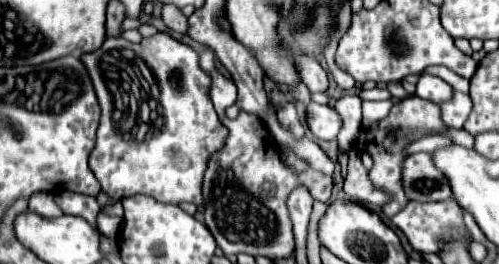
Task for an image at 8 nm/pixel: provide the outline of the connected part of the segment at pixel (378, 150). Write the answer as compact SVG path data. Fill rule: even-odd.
M413 95L413 97L405 97L399 103L395 103L391 107L391 113L383 121L379 121L373 129L359 133L359 137L357 137L357 149L367 151L373 157L373 167L369 171L369 179L371 179L371 183L377 189L385 191L391 197L391 201L381 207L381 211L383 211L385 217L395 215L407 203L407 197L403 195L401 171L399 171L399 161L405 159L405 153L403 153L405 145L411 143L411 141L415 141L415 139L419 139L419 137L423 137L423 135L427 135L429 131L443 131L443 129L447 129L447 127L443 125L443 121L439 117L439 105L433 103L433 101L427 101L427 99L421 99L421 97ZM407 131L413 133L413 137L405 137Z

